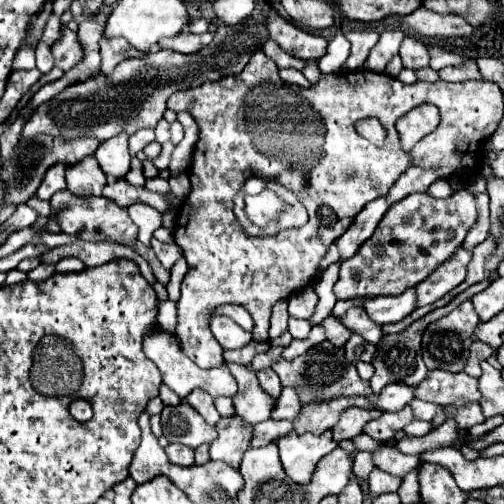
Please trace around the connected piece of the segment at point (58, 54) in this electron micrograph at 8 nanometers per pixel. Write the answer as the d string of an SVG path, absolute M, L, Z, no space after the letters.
M66 28L62 40L52 46L52 54L54 54L54 66L62 70L70 70L74 64L82 60L84 50L82 50L82 44L78 42L78 36Z

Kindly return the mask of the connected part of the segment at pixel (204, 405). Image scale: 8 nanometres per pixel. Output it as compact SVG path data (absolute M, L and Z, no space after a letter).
M194 390L194 392L186 398L186 402L188 402L210 426L214 426L214 424L220 420L220 414L218 414L218 410L214 408L214 402L212 402L212 396L210 396L210 394L204 394L204 390Z

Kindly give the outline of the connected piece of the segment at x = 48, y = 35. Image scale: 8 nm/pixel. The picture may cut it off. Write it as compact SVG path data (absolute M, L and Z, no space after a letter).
M52 14L52 18L48 20L48 26L46 26L46 30L44 30L42 40L44 40L48 46L52 46L56 40L60 40L60 36L62 36L62 22L60 22L60 18L58 18L56 14Z

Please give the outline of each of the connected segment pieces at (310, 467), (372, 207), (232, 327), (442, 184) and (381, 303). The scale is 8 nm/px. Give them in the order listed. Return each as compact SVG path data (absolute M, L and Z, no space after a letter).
M330 430L320 436L290 434L290 436L280 438L276 444L280 448L280 462L286 474L300 486L310 480L318 460L338 446Z
M376 198L368 206L364 206L364 210L354 218L352 226L336 240L336 246L340 248L340 262L352 258L358 252L358 248L374 234L386 210L388 204L384 198Z
M212 316L210 320L210 330L214 334L214 338L220 342L220 346L224 350L234 350L234 348L242 348L252 340L252 334L242 330L234 320L230 320L228 316Z
M445 179L435 181L428 188L430 195L438 199L446 199L453 194L453 189Z
M414 288L406 290L404 294L396 298L368 298L362 308L366 314L378 322L378 324L388 324L388 322L398 322L406 318L414 310Z

